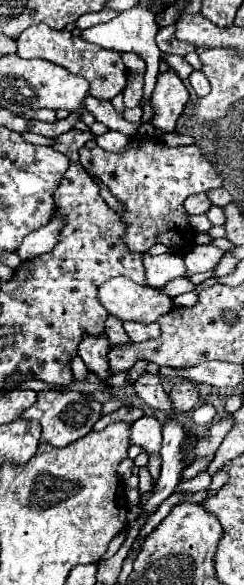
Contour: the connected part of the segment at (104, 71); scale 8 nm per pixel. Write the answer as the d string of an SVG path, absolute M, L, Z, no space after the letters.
M35 24L21 32L21 36L17 38L17 44L19 44L17 54L21 58L49 60L57 66L67 68L71 74L83 76L91 84L89 94L93 98L113 100L117 94L123 92L123 88L127 84L127 68L125 68L119 52L95 46L95 44L83 40L81 36L73 36L69 30L53 30L47 24Z

